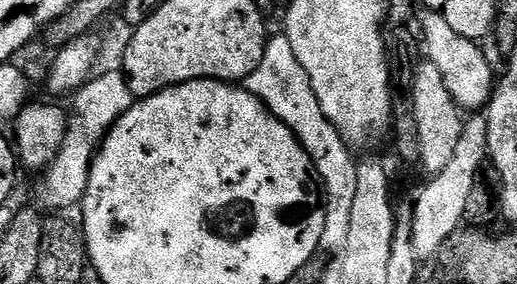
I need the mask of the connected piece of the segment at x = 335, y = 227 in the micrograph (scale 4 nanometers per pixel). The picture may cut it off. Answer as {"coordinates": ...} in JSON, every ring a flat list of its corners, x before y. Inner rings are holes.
{"coordinates":[[277,34,277,37,270,39,265,46,265,53,263,54,263,62,259,62,259,66,251,73,251,75,243,81,244,87,249,89,250,94,252,96,258,96,263,103,265,103,269,112,275,118,279,118,283,123,285,123,288,128,295,134,295,138,302,144,303,147,307,150,307,154,311,158,311,162,315,166,315,170,317,171,318,176,321,177,321,186,323,189,324,199,327,201,325,206,325,225,323,226,323,238,321,239,321,248,324,251,334,252,334,254,340,254,344,252,345,247,347,246,347,234,351,230,351,205,355,203,355,182,357,181,357,165,358,161,356,159,353,160,353,156,351,153,350,145,345,143,344,138,339,134,339,130,335,130,335,126,330,120,325,117,323,114,323,110,319,106,319,98,315,98,315,90,311,90,311,78,307,78,307,70,303,70,303,66,299,66,299,58,295,58,295,50,291,50,291,42,284,34]]}

